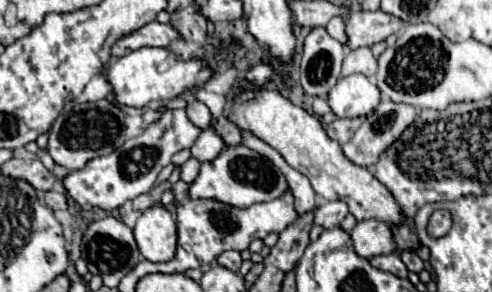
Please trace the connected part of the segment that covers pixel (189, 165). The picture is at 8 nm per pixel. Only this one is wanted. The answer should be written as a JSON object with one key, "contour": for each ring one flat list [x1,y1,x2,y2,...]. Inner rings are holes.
{"contour":[[191,156,185,164,181,164,181,166,179,166,179,170,181,170,181,180,187,182,187,184,191,184,191,182,195,180,195,176,199,174,199,164,201,164,201,162,195,160,193,156]]}

